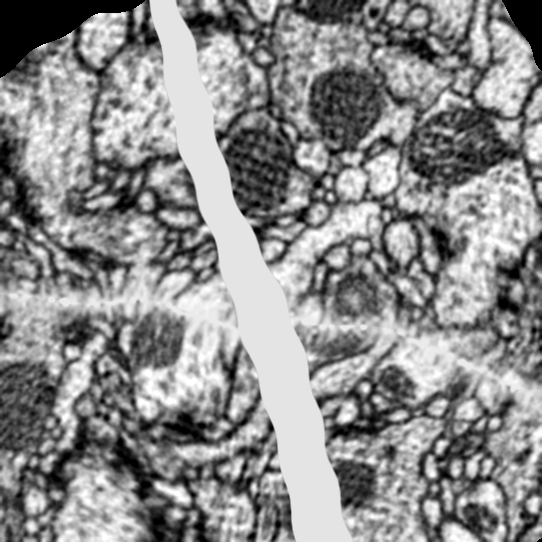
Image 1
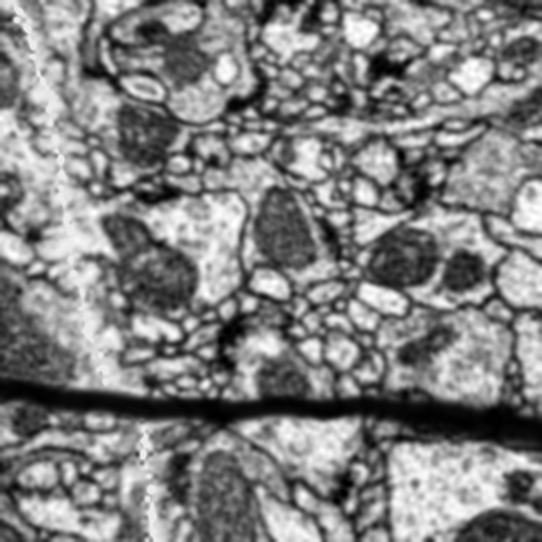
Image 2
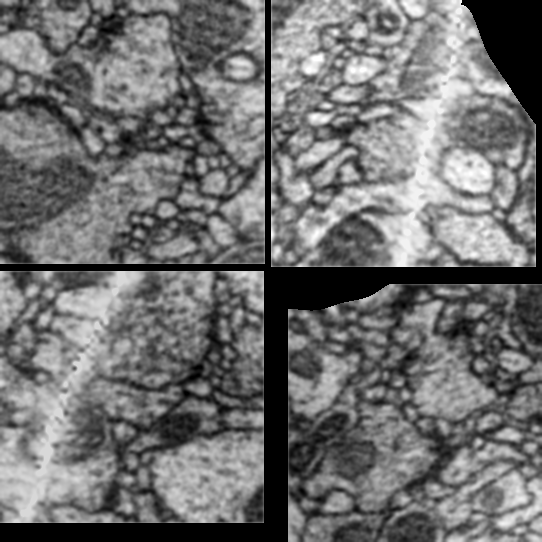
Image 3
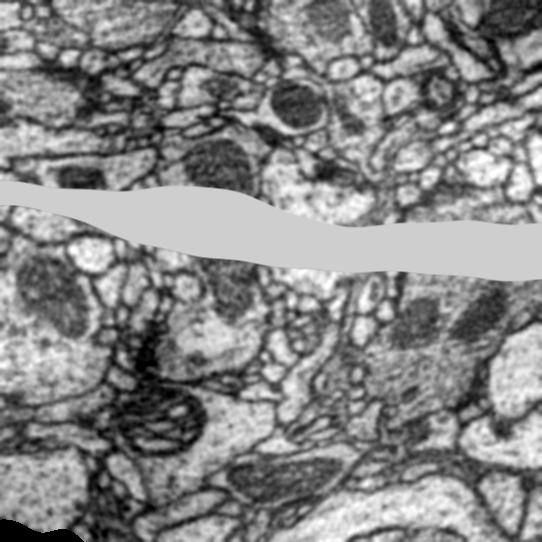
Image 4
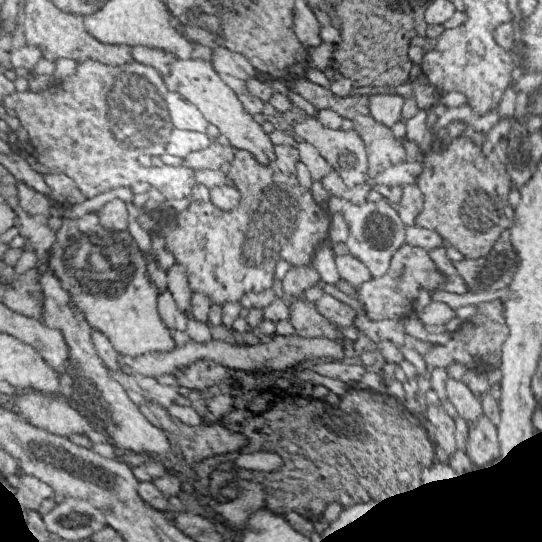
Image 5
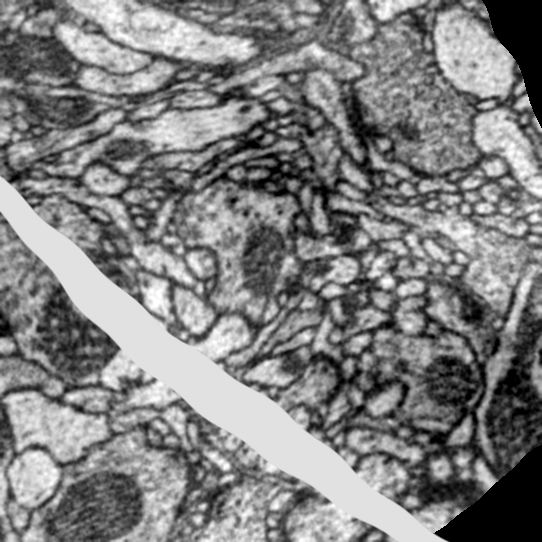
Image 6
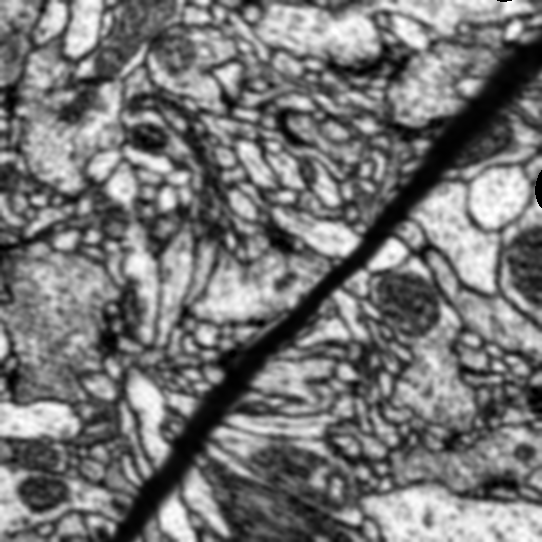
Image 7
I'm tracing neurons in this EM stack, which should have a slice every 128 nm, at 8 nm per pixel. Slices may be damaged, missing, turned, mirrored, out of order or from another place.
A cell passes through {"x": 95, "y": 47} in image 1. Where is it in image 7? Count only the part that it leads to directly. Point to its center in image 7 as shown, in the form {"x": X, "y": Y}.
{"x": 195, "y": 493}

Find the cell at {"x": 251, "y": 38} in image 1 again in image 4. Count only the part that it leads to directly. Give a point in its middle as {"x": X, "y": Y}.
{"x": 118, "y": 465}

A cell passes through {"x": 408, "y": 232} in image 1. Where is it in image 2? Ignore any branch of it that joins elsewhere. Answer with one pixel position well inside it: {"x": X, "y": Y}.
{"x": 368, "y": 225}

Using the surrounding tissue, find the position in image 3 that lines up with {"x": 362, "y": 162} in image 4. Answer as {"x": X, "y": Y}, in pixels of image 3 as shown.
{"x": 73, "y": 36}

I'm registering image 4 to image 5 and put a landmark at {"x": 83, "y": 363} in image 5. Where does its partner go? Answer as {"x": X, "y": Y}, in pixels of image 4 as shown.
{"x": 248, "y": 472}

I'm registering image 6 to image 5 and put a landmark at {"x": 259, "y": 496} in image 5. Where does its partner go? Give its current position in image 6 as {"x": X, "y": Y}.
{"x": 373, "y": 19}

